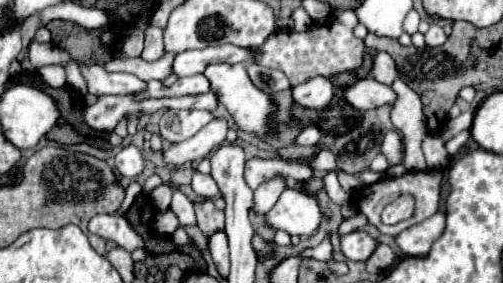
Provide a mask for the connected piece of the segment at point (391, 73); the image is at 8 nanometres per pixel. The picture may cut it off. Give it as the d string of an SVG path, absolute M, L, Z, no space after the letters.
M378 52L374 58L374 68L372 68L370 76L382 84L392 84L398 78L398 68L396 68L392 56L386 52Z

